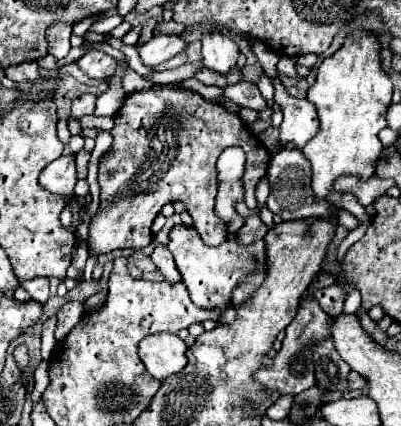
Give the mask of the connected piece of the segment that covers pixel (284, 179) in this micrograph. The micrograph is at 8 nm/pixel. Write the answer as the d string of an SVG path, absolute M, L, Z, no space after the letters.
M282 149L280 153L272 155L270 167L268 167L268 179L270 179L270 197L268 197L268 209L276 215L280 215L284 221L292 219L310 219L310 217L338 217L342 209L334 209L330 203L316 203L312 189L310 189L310 163L306 163L306 157L300 149Z

